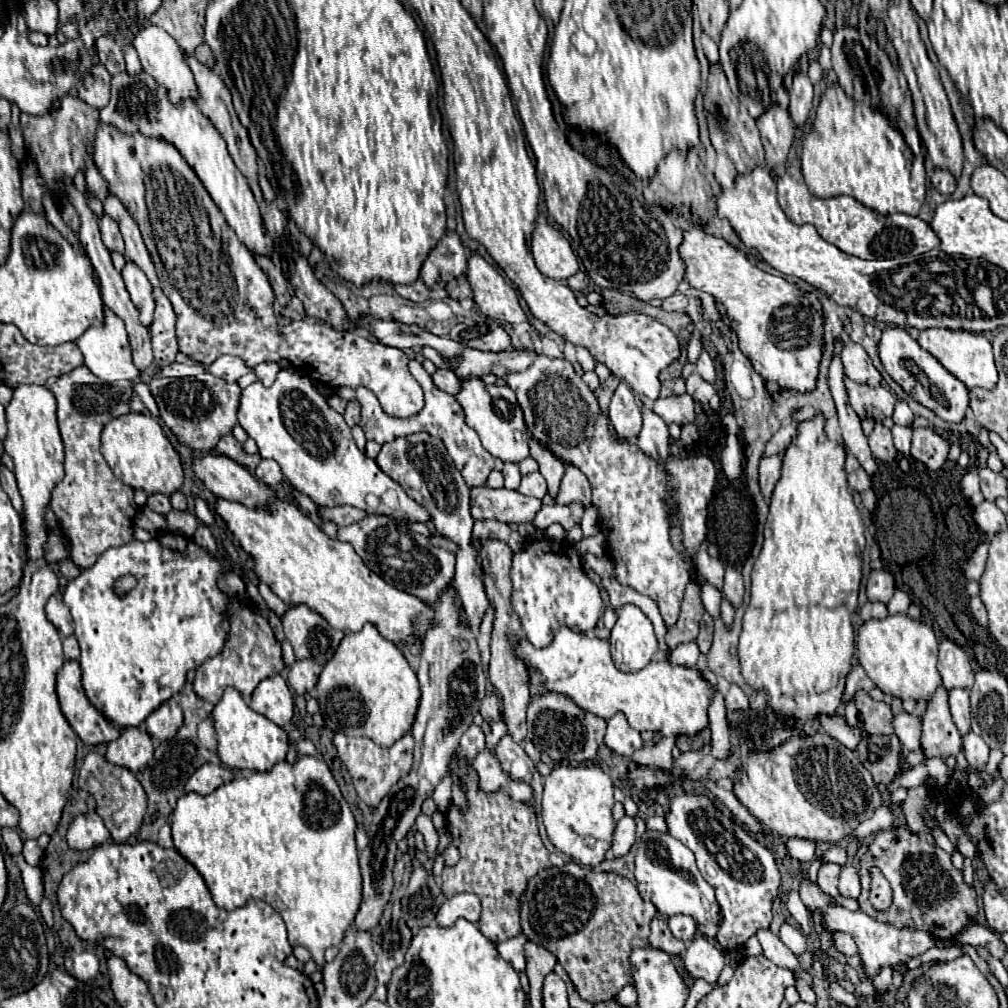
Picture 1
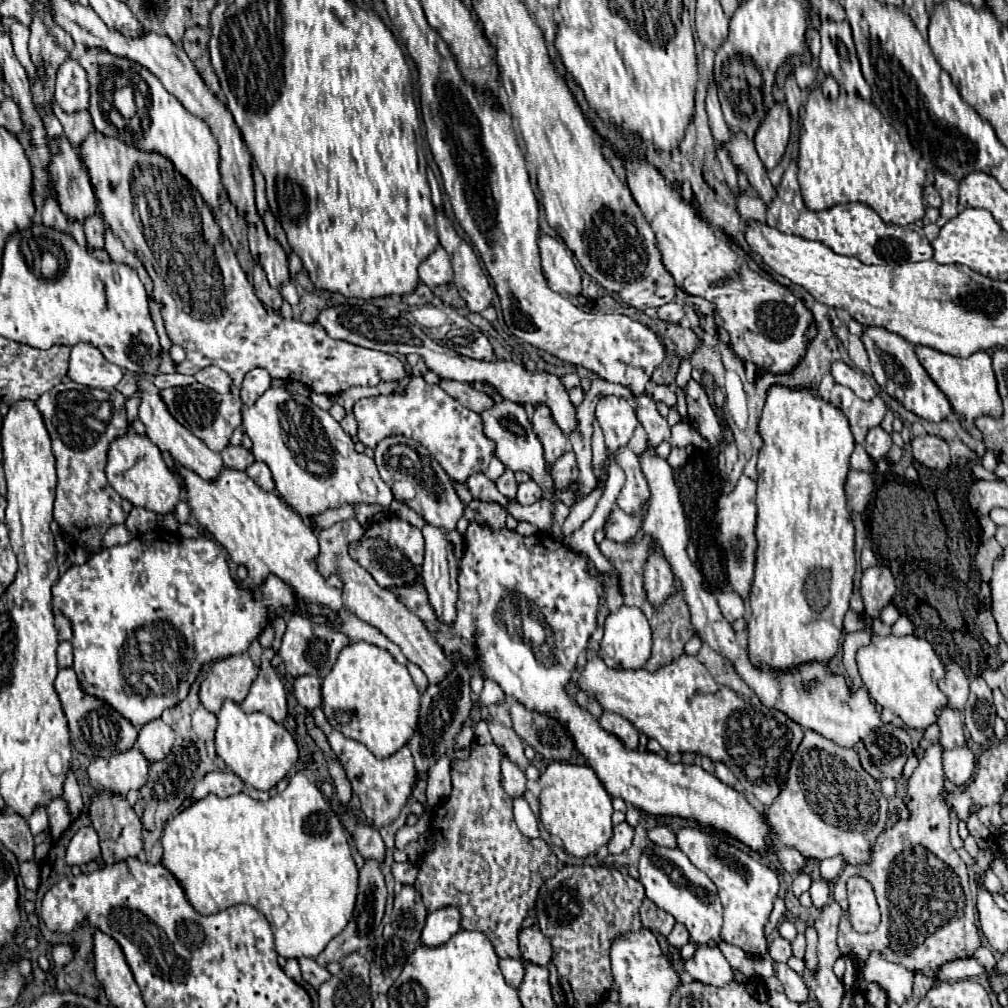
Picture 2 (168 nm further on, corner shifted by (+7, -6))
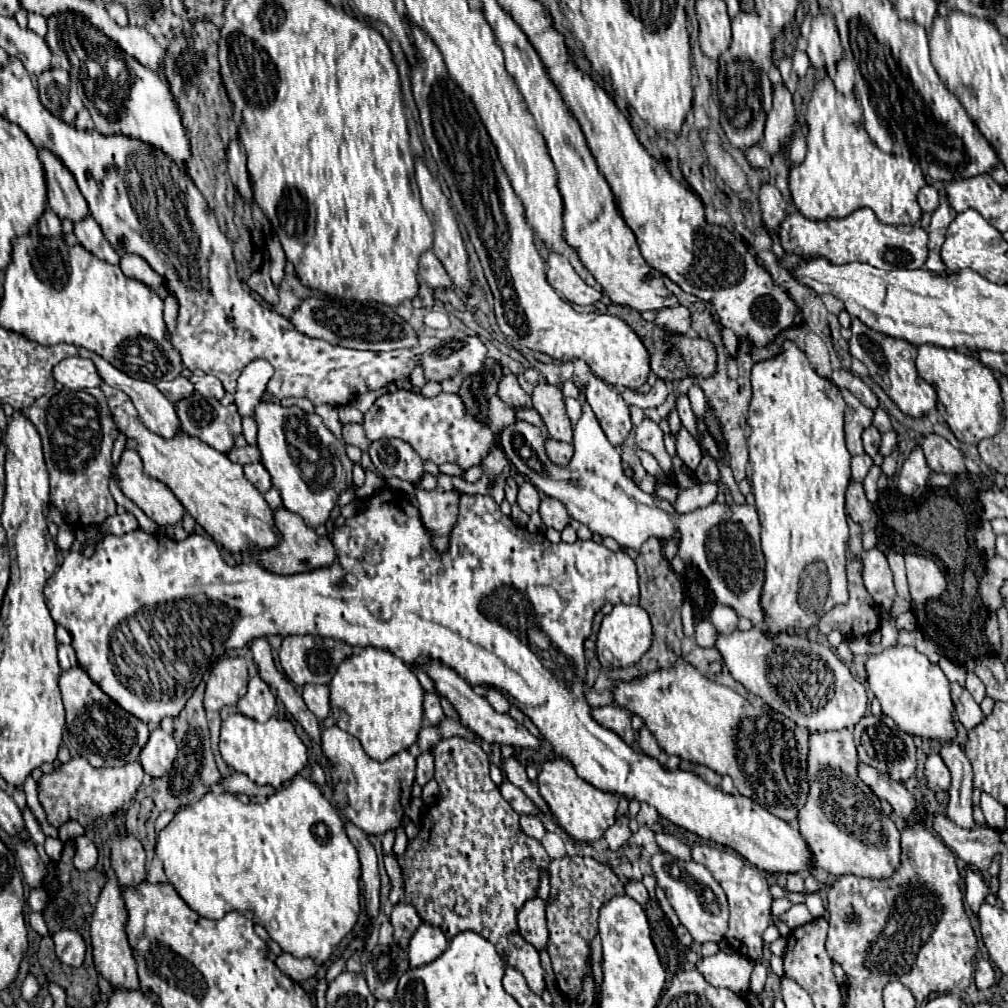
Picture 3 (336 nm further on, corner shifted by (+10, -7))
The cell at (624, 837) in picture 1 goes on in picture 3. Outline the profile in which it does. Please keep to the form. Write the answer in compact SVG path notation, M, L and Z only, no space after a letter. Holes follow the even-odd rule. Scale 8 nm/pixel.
M627 816L617 818L617 822L605 832L605 840L607 840L607 844L609 844L609 850L617 850L619 846L623 846L623 844L629 840L631 830L629 830L627 822L629 822Z

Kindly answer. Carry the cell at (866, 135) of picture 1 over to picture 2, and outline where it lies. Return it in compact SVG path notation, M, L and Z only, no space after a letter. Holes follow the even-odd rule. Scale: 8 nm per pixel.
M820 89L810 91L798 157L798 183L810 211L860 201L872 207L886 223L916 223L924 217L924 181L926 161L922 155L900 139L870 101L858 97L850 107L846 93L830 101Z

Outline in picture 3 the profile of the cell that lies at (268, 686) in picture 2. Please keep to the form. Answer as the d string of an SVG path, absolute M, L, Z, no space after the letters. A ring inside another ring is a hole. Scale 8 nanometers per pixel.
M253 676L249 680L247 694L237 702L237 710L257 722L265 722L277 716L277 696L273 694L265 680Z

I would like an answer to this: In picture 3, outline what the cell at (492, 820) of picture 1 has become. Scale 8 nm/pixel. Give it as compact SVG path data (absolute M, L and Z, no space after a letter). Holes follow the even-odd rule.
M451 736L433 748L433 758L441 798L435 812L425 812L425 822L421 822L419 836L409 842L407 852L397 858L405 874L405 900L417 908L423 922L439 926L447 938L453 938L465 930L473 930L487 938L503 958L511 958L511 966L525 976L529 990L541 996L545 982L539 952L521 938L517 928L517 912L527 900L537 896L541 870L549 868L551 858L539 840L521 832L519 814L511 810L511 804L493 784L489 776L489 756L477 742Z

